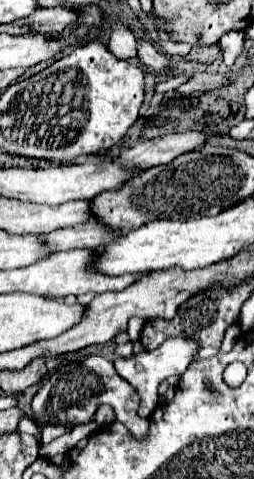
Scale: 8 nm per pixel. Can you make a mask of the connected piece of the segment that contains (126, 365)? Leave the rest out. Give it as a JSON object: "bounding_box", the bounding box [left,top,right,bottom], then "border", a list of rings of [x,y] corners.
{"bounding_box":[114,338,200,418],"border":[[[168,338],[158,350],[144,350],[140,352],[138,356],[130,356],[130,358],[116,358],[114,360],[114,366],[116,366],[116,372],[120,378],[124,378],[126,382],[130,382],[138,394],[142,396],[142,402],[140,402],[140,416],[148,418],[150,412],[156,408],[158,404],[158,384],[162,380],[166,380],[168,376],[182,376],[182,372],[190,366],[190,362],[194,360],[194,356],[198,354],[200,350],[200,344],[196,340],[190,340],[190,338]]]}

